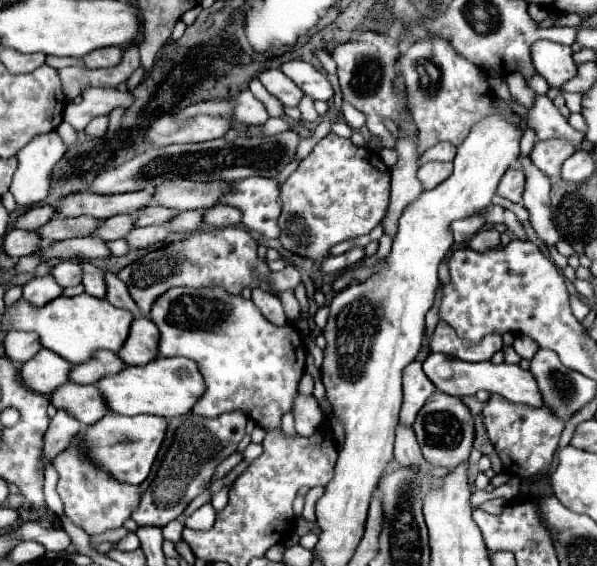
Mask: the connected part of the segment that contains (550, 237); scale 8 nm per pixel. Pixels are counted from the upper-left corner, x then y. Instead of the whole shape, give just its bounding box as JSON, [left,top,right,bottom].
[518,154,560,246]

